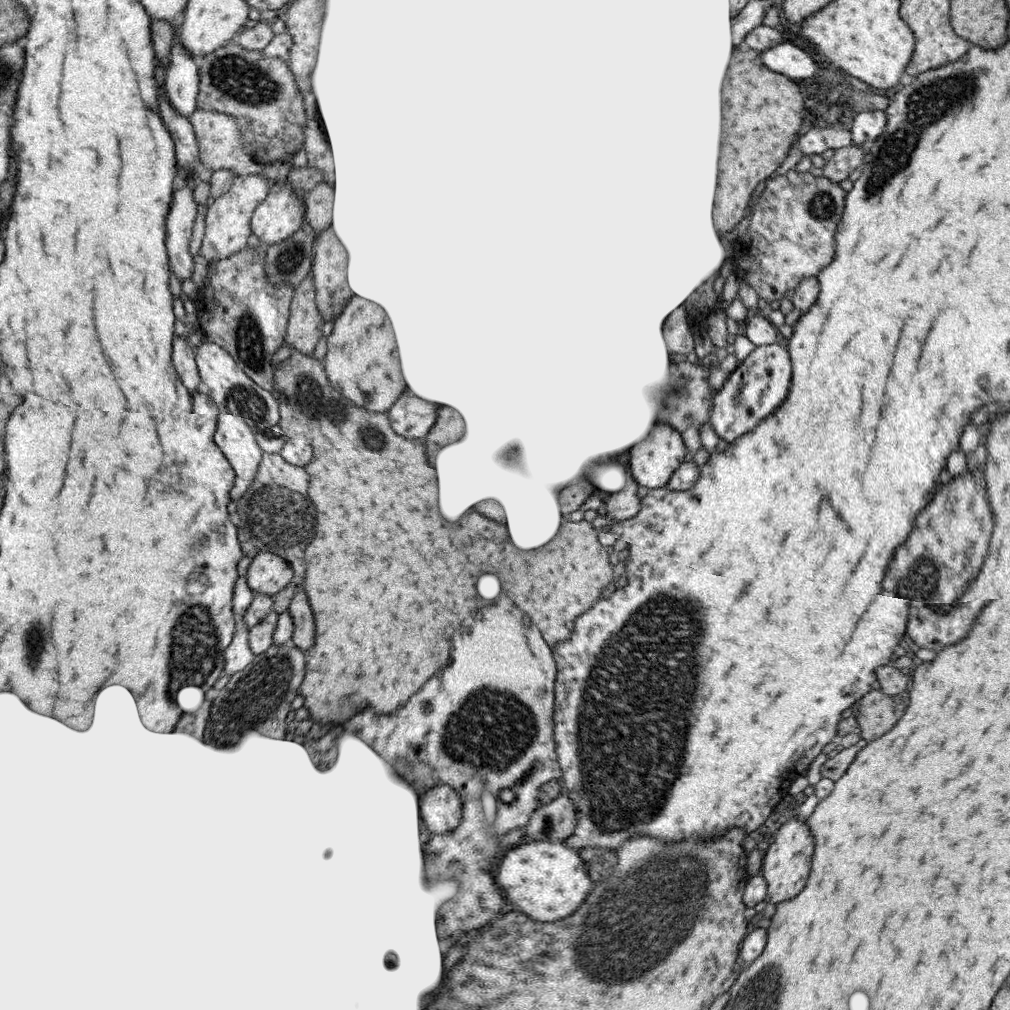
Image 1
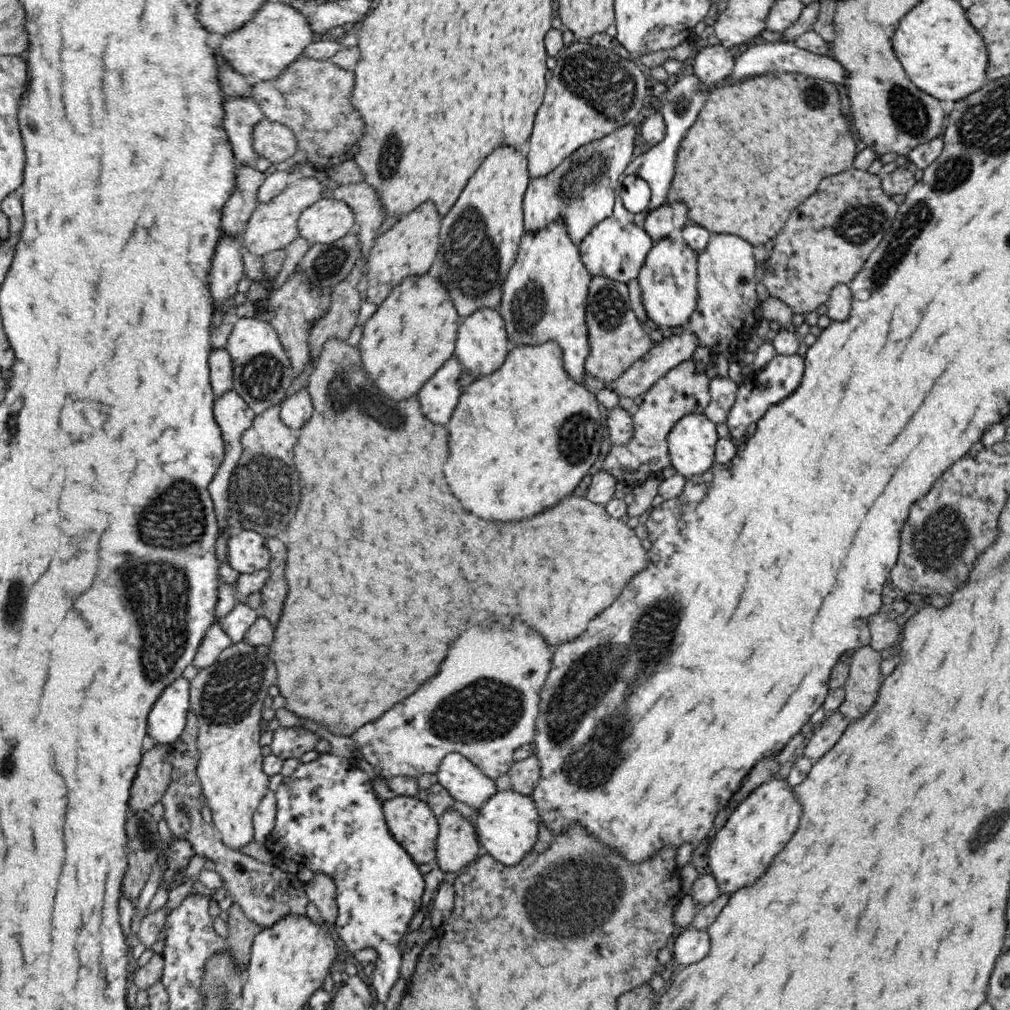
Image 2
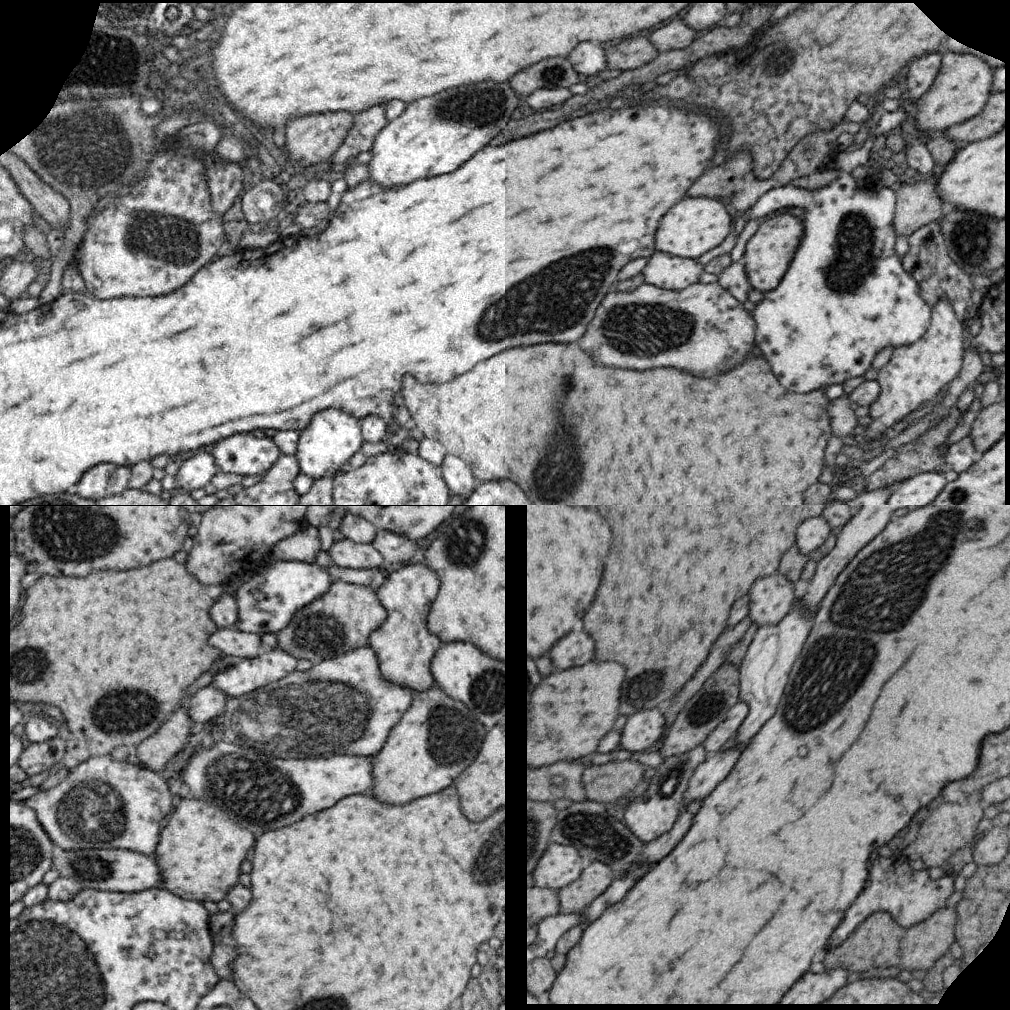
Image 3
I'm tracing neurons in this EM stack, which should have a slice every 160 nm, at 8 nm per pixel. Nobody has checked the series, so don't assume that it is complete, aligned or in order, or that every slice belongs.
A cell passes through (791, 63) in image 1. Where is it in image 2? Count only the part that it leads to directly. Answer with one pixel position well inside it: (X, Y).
(785, 57)

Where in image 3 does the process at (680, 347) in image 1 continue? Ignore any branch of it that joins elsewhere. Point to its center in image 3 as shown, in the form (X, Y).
(348, 553)

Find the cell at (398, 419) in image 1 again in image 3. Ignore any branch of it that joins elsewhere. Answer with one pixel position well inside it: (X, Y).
(576, 647)

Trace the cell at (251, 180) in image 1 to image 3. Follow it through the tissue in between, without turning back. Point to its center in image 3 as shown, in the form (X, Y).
(595, 878)

